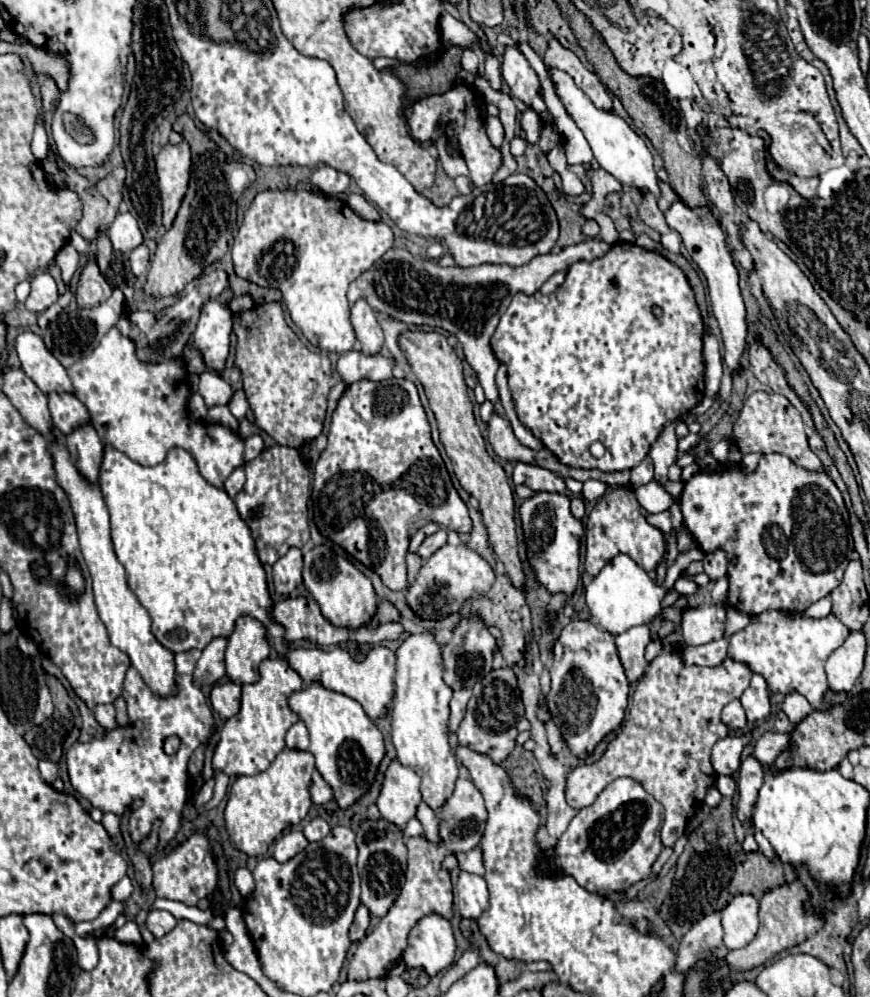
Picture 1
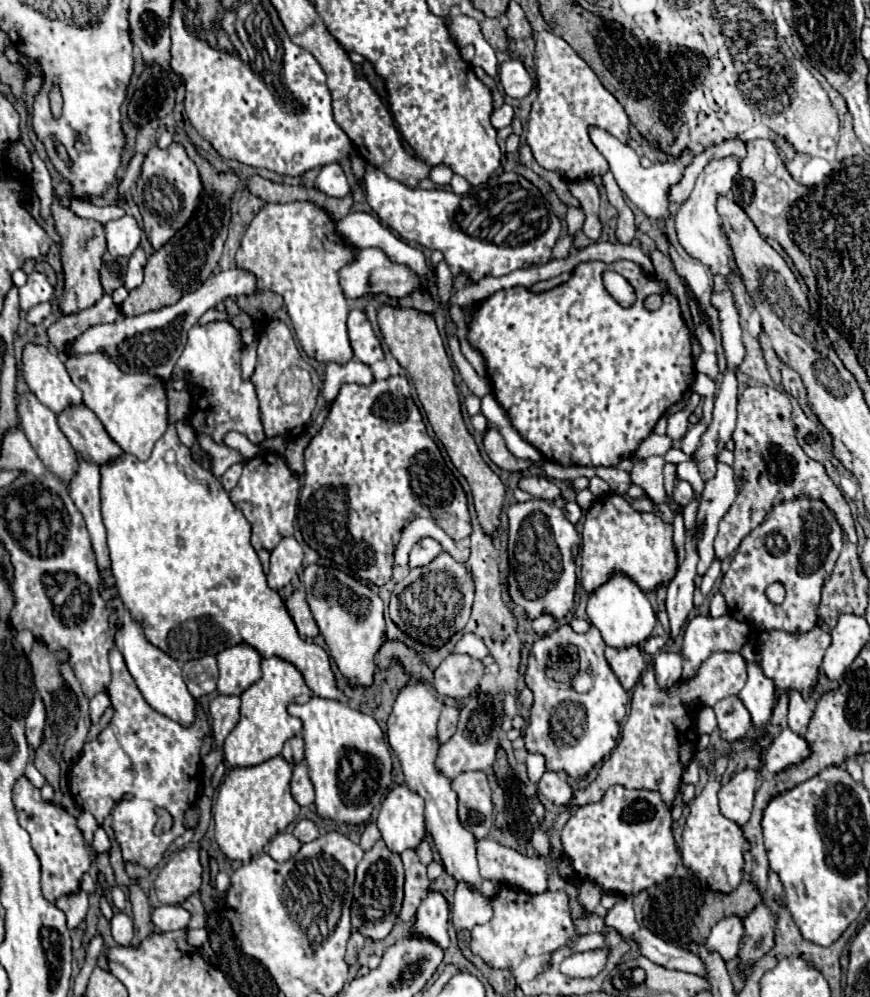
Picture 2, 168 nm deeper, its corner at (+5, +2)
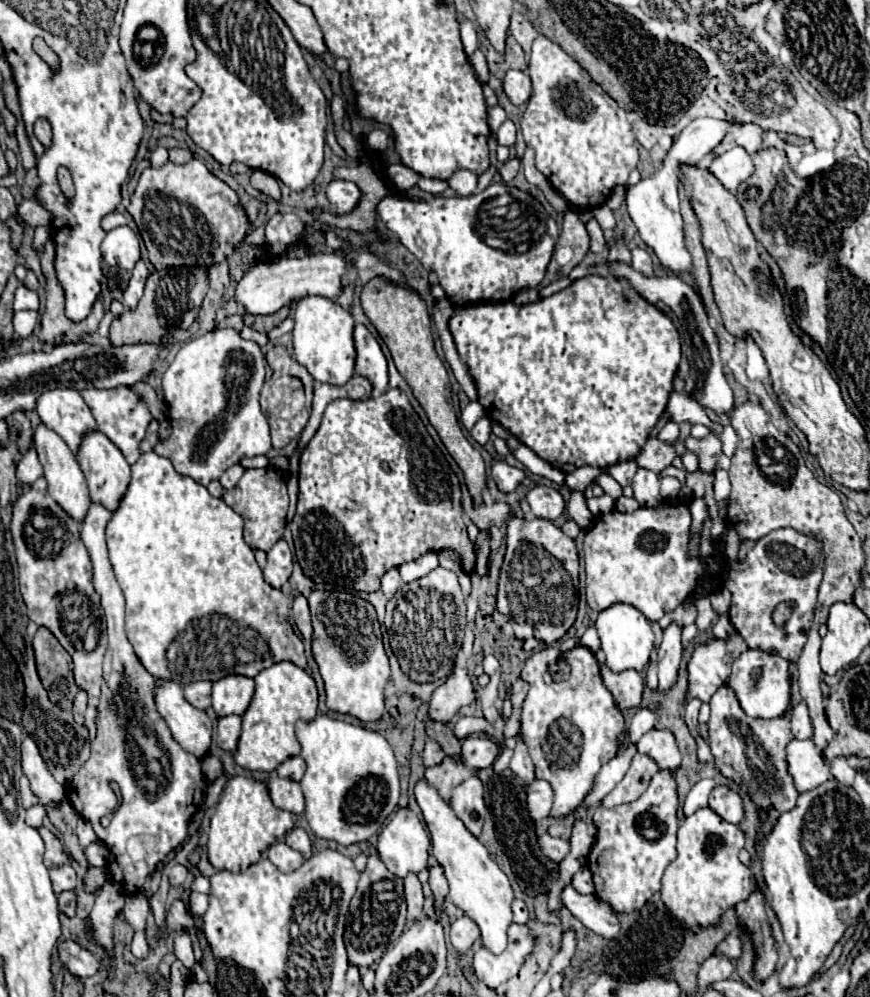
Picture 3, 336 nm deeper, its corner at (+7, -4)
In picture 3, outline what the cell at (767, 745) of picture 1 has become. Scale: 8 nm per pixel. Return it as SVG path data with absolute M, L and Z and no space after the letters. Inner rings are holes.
M792 739L786 747L786 763L788 763L788 773L792 775L798 793L810 791L822 785L824 781L832 779L826 761L822 759L820 751L810 739L806 741Z

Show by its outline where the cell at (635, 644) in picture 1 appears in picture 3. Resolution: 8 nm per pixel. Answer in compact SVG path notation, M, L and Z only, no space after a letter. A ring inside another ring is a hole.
M600 667L602 669L602 679L608 691L614 695L616 703L620 709L630 709L636 707L642 699L642 689L644 689L644 679L638 671L626 669L620 673L614 673L610 667Z

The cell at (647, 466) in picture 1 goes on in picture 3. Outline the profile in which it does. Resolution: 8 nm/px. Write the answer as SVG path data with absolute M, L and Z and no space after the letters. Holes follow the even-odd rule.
M638 467L632 479L632 489L640 507L658 507L664 501L660 495L660 477L654 471Z

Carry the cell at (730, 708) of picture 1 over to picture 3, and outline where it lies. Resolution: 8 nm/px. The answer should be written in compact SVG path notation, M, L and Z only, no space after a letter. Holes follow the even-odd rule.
M722 685L714 697L710 699L712 715L708 721L708 735L710 735L710 749L714 755L716 769L732 779L734 783L742 785L744 791L754 799L760 807L760 815L768 813L770 807L778 809L778 813L790 811L796 803L798 791L786 773L786 745L792 741L790 721L786 717L776 719L752 719L748 717L734 697L734 691L728 685Z

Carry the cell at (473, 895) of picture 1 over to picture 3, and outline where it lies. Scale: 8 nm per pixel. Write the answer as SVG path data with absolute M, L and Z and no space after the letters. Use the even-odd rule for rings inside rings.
M468 915L458 917L450 927L450 941L454 949L460 953L466 953L478 937L480 937L480 929Z

